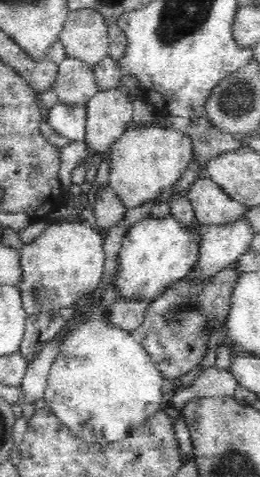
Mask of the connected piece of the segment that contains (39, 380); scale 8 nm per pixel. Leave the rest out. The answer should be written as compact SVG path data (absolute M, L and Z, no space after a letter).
M61 336L57 337L58 339L55 339L53 342L49 343L45 350L38 356L38 359L33 361L31 365L28 366L28 369L25 372L25 375L22 377L22 380L20 381L21 386L27 390L27 401L25 401L26 404L29 400L32 400L33 398L39 398L43 397L44 393L44 387L46 386L47 380L47 374L50 368L50 365L52 364L52 361L55 360L55 357L57 357L57 351L59 349L59 345L61 345Z

